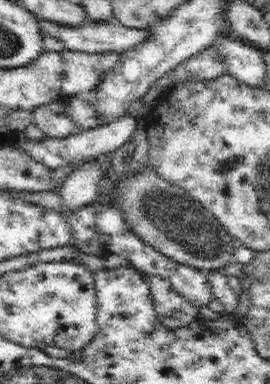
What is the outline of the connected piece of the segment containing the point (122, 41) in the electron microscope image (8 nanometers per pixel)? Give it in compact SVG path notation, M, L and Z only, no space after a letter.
M37 17L40 33L43 35L47 32L48 35L58 38L64 45L65 49L73 50L74 52L86 52L86 53L122 53L128 50L131 46L136 46L141 43L149 33L149 29L134 29L122 25L120 21L115 18L105 21L94 22L87 20L85 23L76 26L60 25L52 21L47 21L42 17Z

